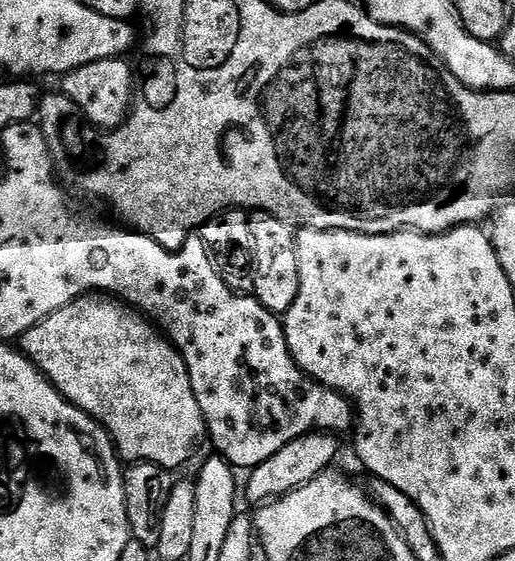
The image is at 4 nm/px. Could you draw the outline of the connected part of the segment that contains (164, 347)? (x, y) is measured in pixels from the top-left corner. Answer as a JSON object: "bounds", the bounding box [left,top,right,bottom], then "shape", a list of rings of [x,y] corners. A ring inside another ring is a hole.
{"bounds":[19,294,206,469],"shape":[[[108,294],[79,296],[71,305],[27,329],[19,347],[65,400],[86,411],[108,431],[118,456],[130,464],[157,463],[160,467],[178,469],[192,457],[197,442],[206,438],[205,418],[177,348],[144,315]]]}

